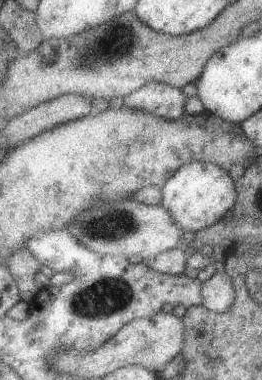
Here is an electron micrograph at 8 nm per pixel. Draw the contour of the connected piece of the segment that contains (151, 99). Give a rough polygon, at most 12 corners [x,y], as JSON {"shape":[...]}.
{"shape":[[152,82],[126,96],[125,105],[181,120],[182,88]]}

